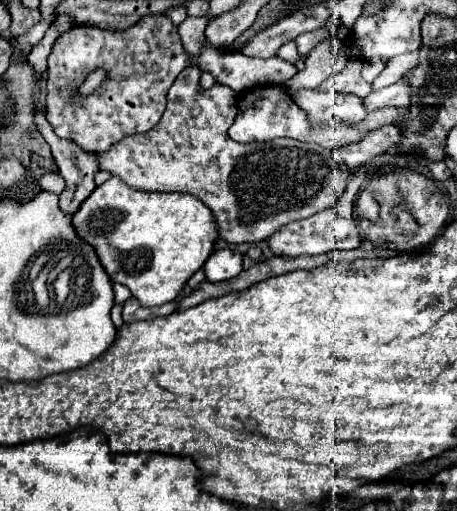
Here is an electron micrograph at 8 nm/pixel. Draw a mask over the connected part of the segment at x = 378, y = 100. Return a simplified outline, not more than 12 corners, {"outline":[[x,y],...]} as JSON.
{"outline":[[399,81],[371,91],[363,101],[367,109],[389,105],[409,109],[411,87]]}

